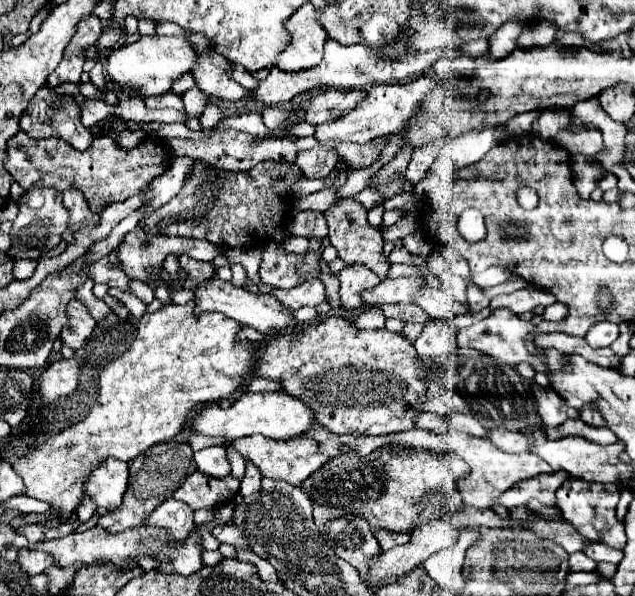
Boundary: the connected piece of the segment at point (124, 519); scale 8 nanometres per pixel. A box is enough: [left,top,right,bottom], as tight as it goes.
[98,442,196,534]

